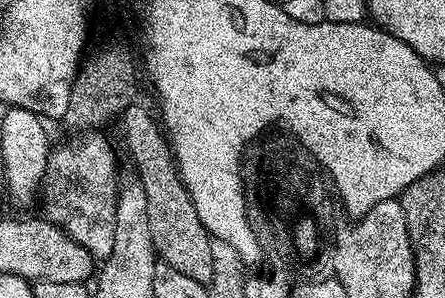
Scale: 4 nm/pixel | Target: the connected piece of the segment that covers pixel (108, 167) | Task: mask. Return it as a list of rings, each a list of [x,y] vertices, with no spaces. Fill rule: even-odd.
[[[87,134],[76,144],[63,144],[52,147],[51,157],[47,160],[47,169],[41,185],[42,215],[58,228],[64,228],[71,239],[86,250],[96,262],[104,262],[109,258],[113,246],[114,212],[117,195],[115,182],[115,152],[107,145],[103,134]]]

